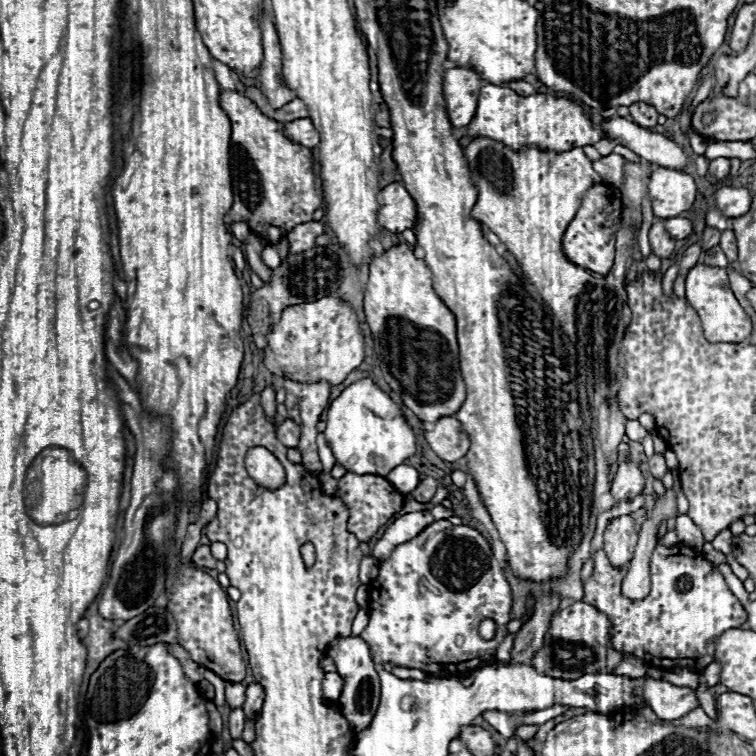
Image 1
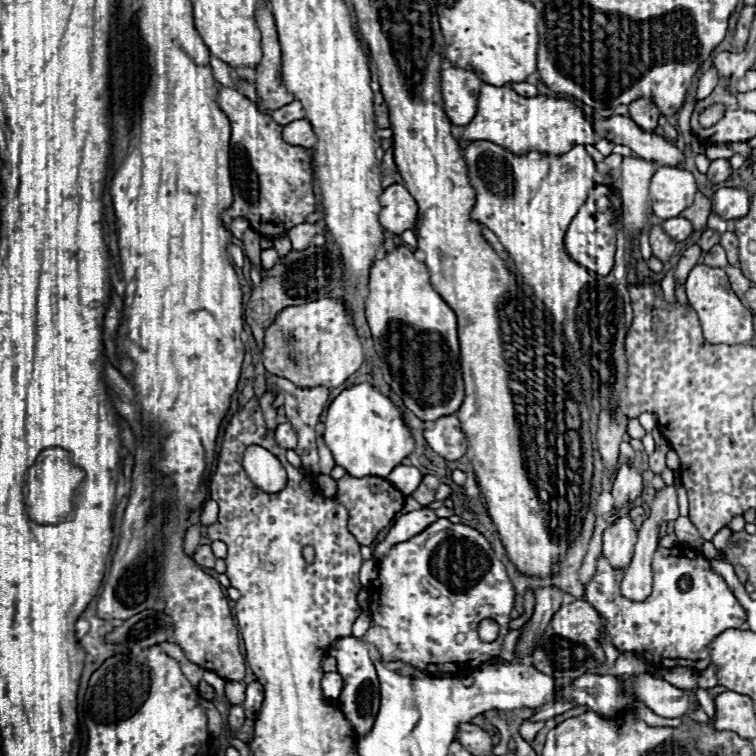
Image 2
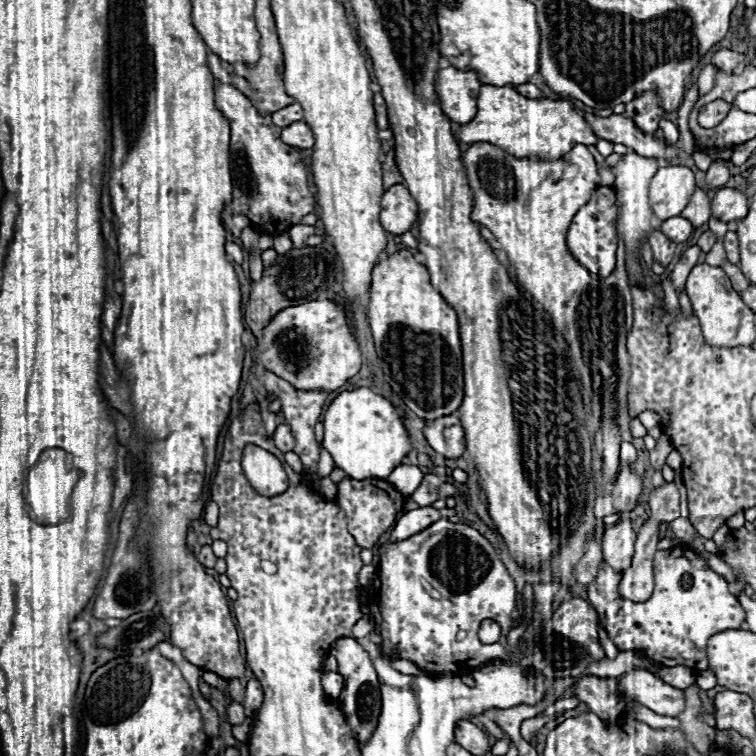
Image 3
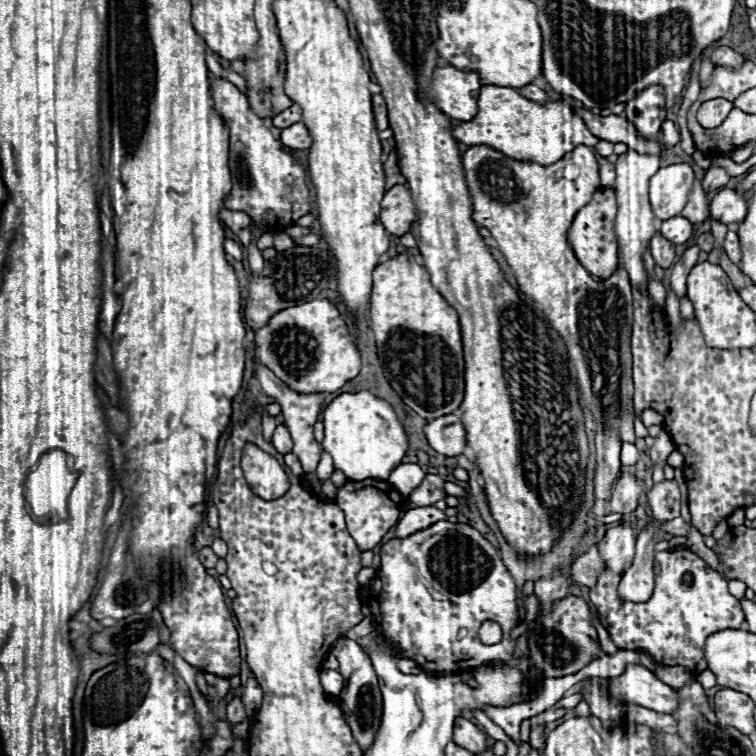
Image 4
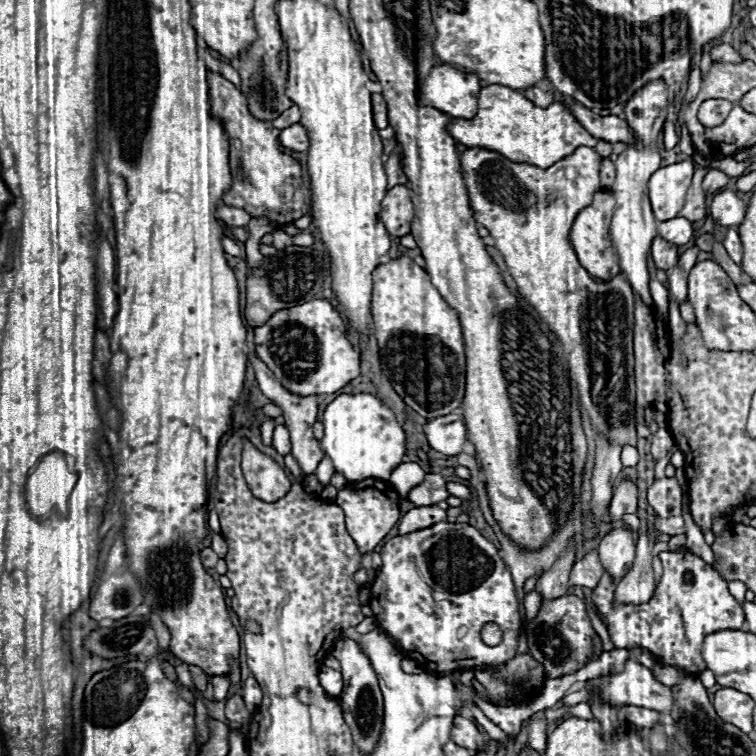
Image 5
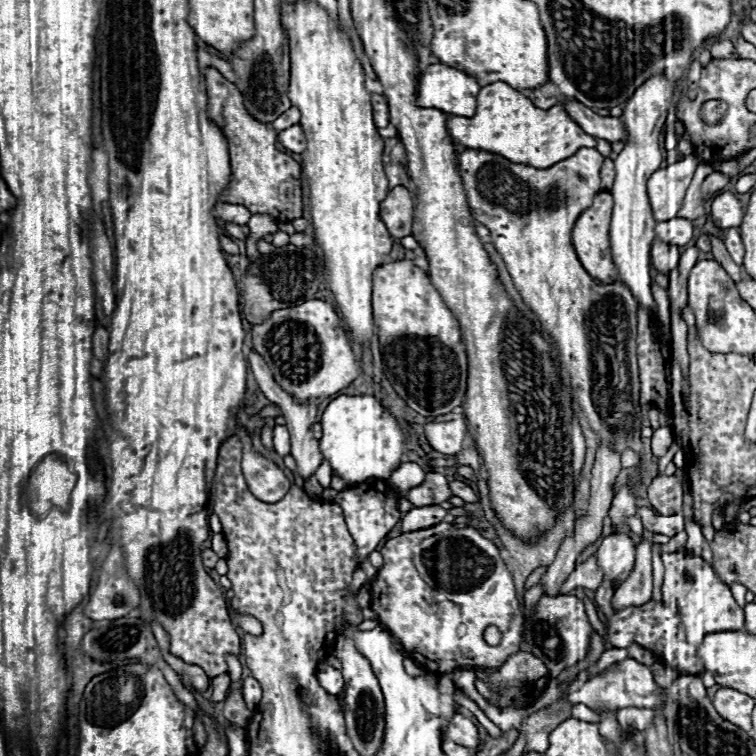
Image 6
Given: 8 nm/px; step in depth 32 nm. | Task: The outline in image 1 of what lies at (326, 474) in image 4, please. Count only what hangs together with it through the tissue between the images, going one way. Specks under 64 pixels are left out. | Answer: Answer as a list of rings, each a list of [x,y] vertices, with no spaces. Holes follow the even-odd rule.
[[[320,433],[316,438],[316,443],[318,447],[318,454],[320,458],[320,462],[322,464],[322,472],[329,473],[334,464],[336,463],[334,454],[329,446],[326,444],[326,439],[320,437]]]

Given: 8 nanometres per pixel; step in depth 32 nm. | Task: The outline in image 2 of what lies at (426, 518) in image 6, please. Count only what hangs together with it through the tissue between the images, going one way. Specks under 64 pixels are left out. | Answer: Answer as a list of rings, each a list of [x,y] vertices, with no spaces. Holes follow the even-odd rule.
[[[420,508],[420,510],[414,510],[414,512],[408,512],[408,514],[400,516],[394,522],[394,526],[390,528],[386,540],[376,546],[374,556],[382,558],[388,552],[388,546],[394,546],[396,542],[404,542],[404,540],[420,534],[424,528],[428,528],[436,520],[438,520],[438,516],[432,508]]]

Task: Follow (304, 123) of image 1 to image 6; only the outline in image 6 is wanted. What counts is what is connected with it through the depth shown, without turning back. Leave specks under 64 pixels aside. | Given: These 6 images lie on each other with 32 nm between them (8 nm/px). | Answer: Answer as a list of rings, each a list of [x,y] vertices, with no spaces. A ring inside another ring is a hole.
[[[298,124],[282,130],[282,132],[278,134],[278,140],[282,142],[282,146],[284,146],[286,150],[290,150],[290,152],[294,152],[294,154],[300,154],[300,152],[306,150],[306,138],[304,138],[304,132],[302,132],[302,128],[300,128]]]

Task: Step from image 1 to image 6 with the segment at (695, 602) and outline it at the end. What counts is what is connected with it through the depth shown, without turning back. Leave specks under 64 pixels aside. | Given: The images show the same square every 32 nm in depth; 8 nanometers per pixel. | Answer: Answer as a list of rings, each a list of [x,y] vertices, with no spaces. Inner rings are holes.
[[[672,552],[662,554],[662,562],[666,568],[662,584],[662,604],[650,600],[644,606],[615,611],[610,606],[614,586],[606,580],[596,590],[596,604],[607,616],[608,640],[614,648],[626,648],[628,644],[636,642],[642,648],[652,648],[660,652],[666,666],[674,668],[676,672],[686,676],[698,676],[702,672],[702,662],[696,650],[702,638],[712,632],[742,630],[744,610],[732,598],[730,586],[720,582],[712,566],[700,556],[692,556],[688,552]]]

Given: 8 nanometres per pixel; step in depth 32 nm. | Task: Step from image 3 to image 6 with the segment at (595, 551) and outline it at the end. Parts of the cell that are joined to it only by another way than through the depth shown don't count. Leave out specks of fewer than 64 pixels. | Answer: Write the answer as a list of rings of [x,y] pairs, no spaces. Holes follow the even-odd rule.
[[[588,558],[584,564],[576,566],[576,570],[568,576],[568,580],[560,588],[560,594],[568,594],[570,590],[574,590],[578,586],[588,588],[588,590],[596,590],[600,586],[600,582],[602,582],[602,574],[596,564],[596,558]]]

